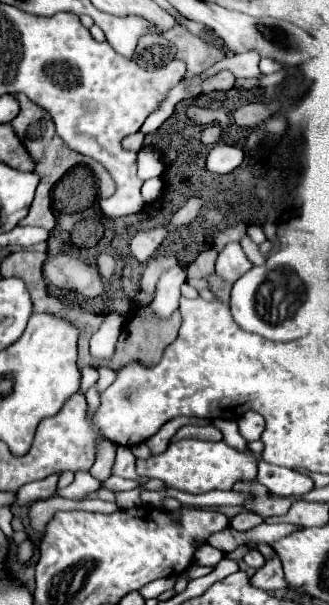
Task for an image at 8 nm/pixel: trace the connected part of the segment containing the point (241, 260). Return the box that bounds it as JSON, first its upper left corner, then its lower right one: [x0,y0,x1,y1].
[217,243,253,281]

